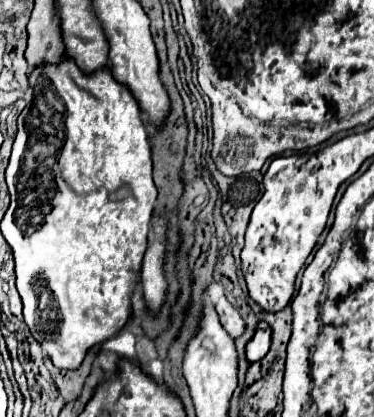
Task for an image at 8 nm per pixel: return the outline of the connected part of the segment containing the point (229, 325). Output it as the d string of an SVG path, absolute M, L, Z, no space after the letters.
M221 297L221 299L217 301L215 309L217 309L219 321L221 321L223 329L229 333L229 337L231 337L231 339L241 337L243 331L245 331L245 321L243 321L243 317L239 315L239 311L237 311L225 297Z

